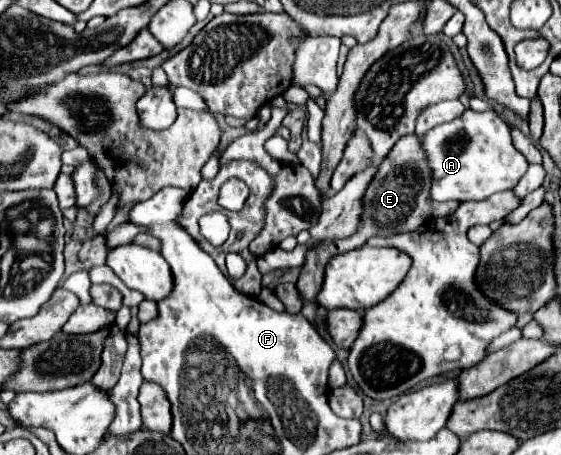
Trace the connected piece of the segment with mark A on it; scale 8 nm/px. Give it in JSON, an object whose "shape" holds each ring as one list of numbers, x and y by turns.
{"shape":[[465,110,459,118,423,134,421,148,431,168,429,196,437,202,485,200,495,192,511,190,529,168,525,156,513,146,511,128,493,110]]}

